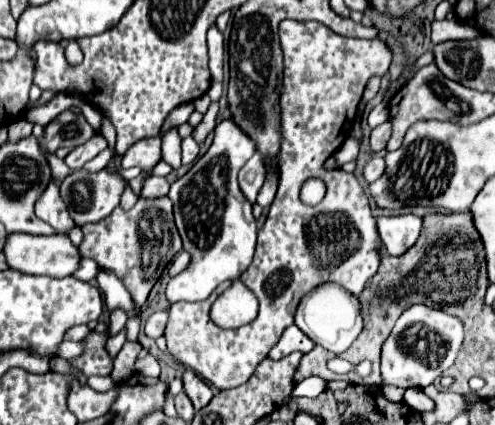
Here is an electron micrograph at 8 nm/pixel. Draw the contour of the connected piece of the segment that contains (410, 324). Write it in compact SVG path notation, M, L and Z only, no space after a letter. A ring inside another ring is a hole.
M413 304L407 308L395 328L391 330L389 338L383 344L381 352L381 376L383 384L393 384L401 388L425 388L433 384L447 368L455 364L455 358L463 346L465 328L457 316L451 316L439 308L429 308L423 304Z

